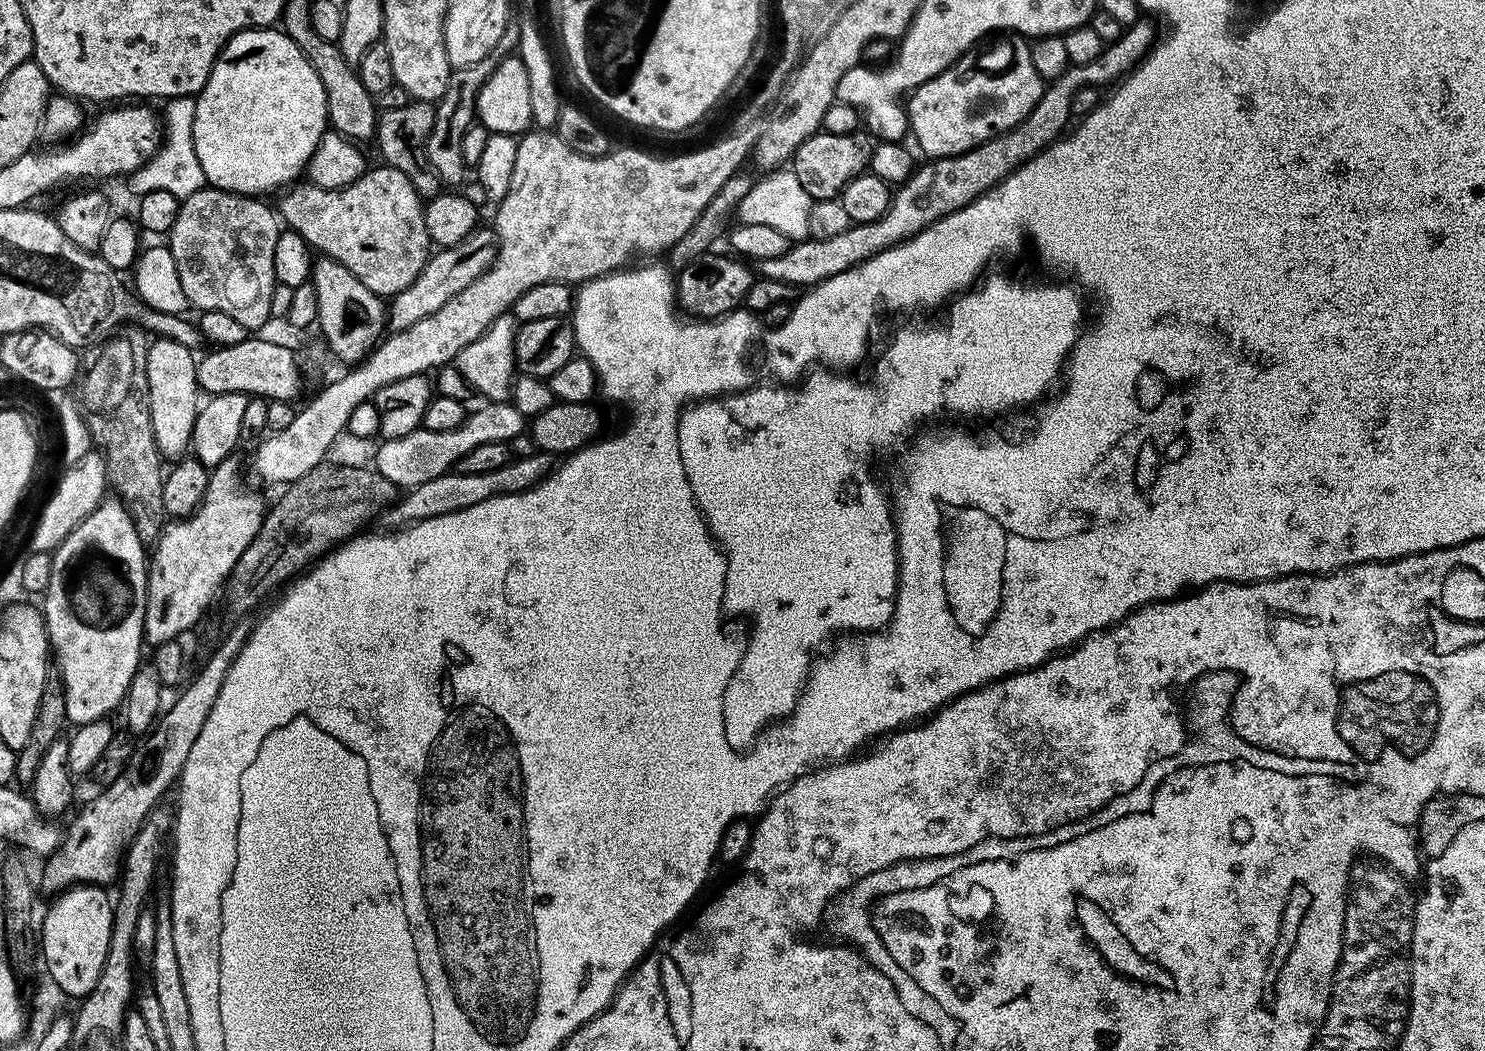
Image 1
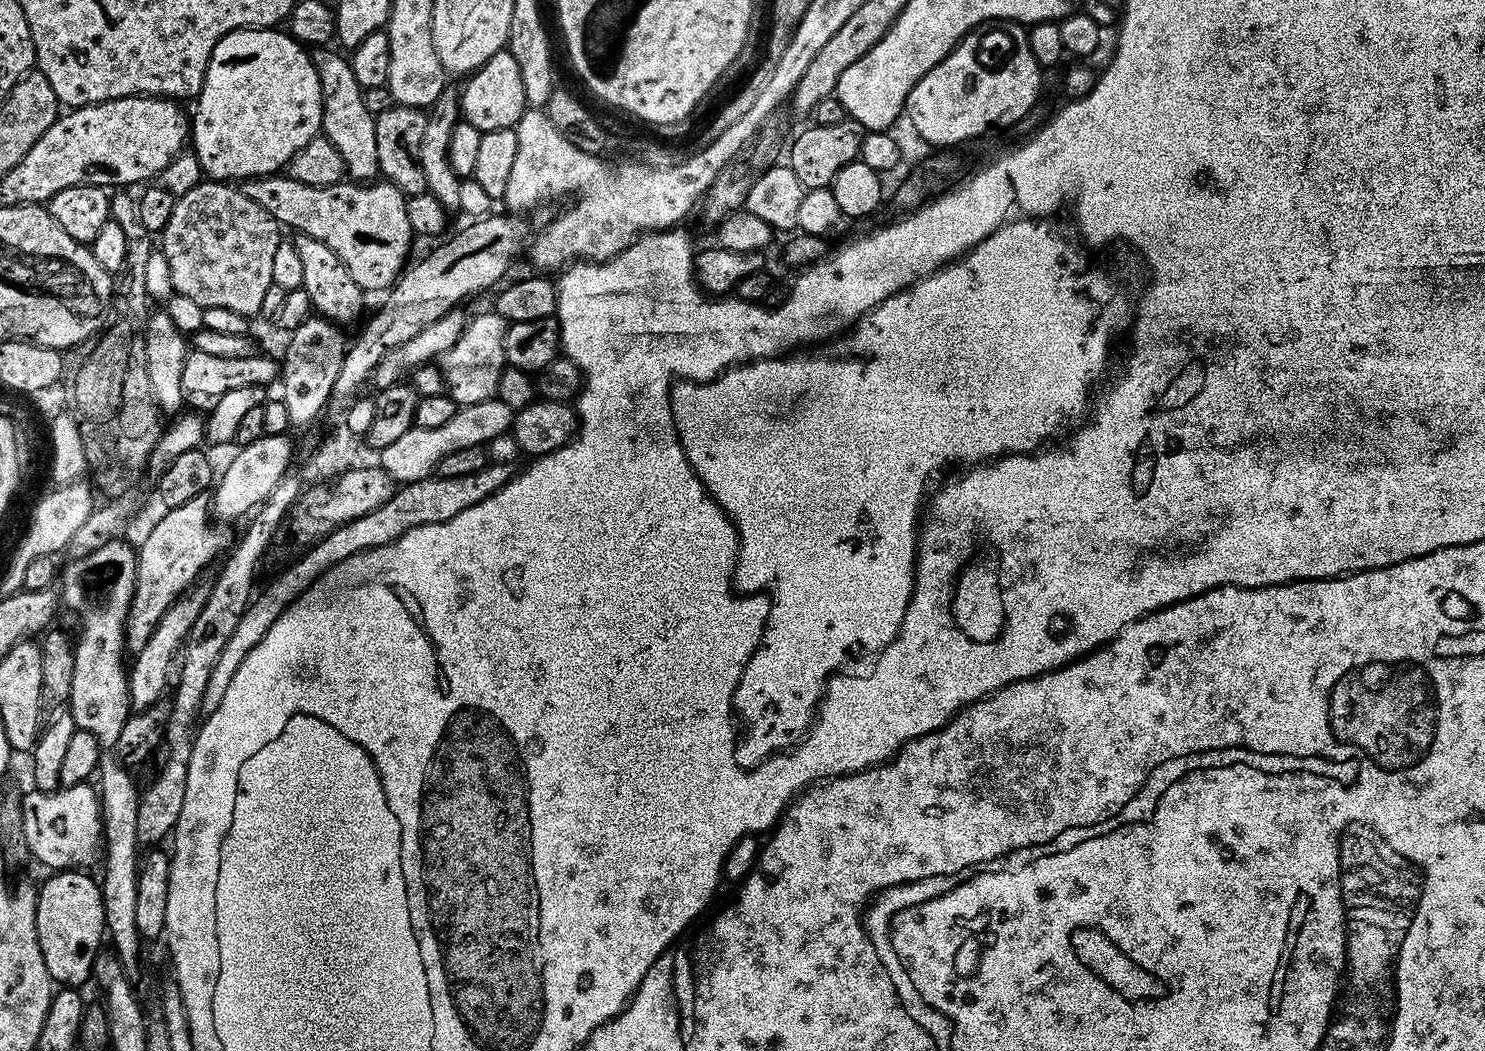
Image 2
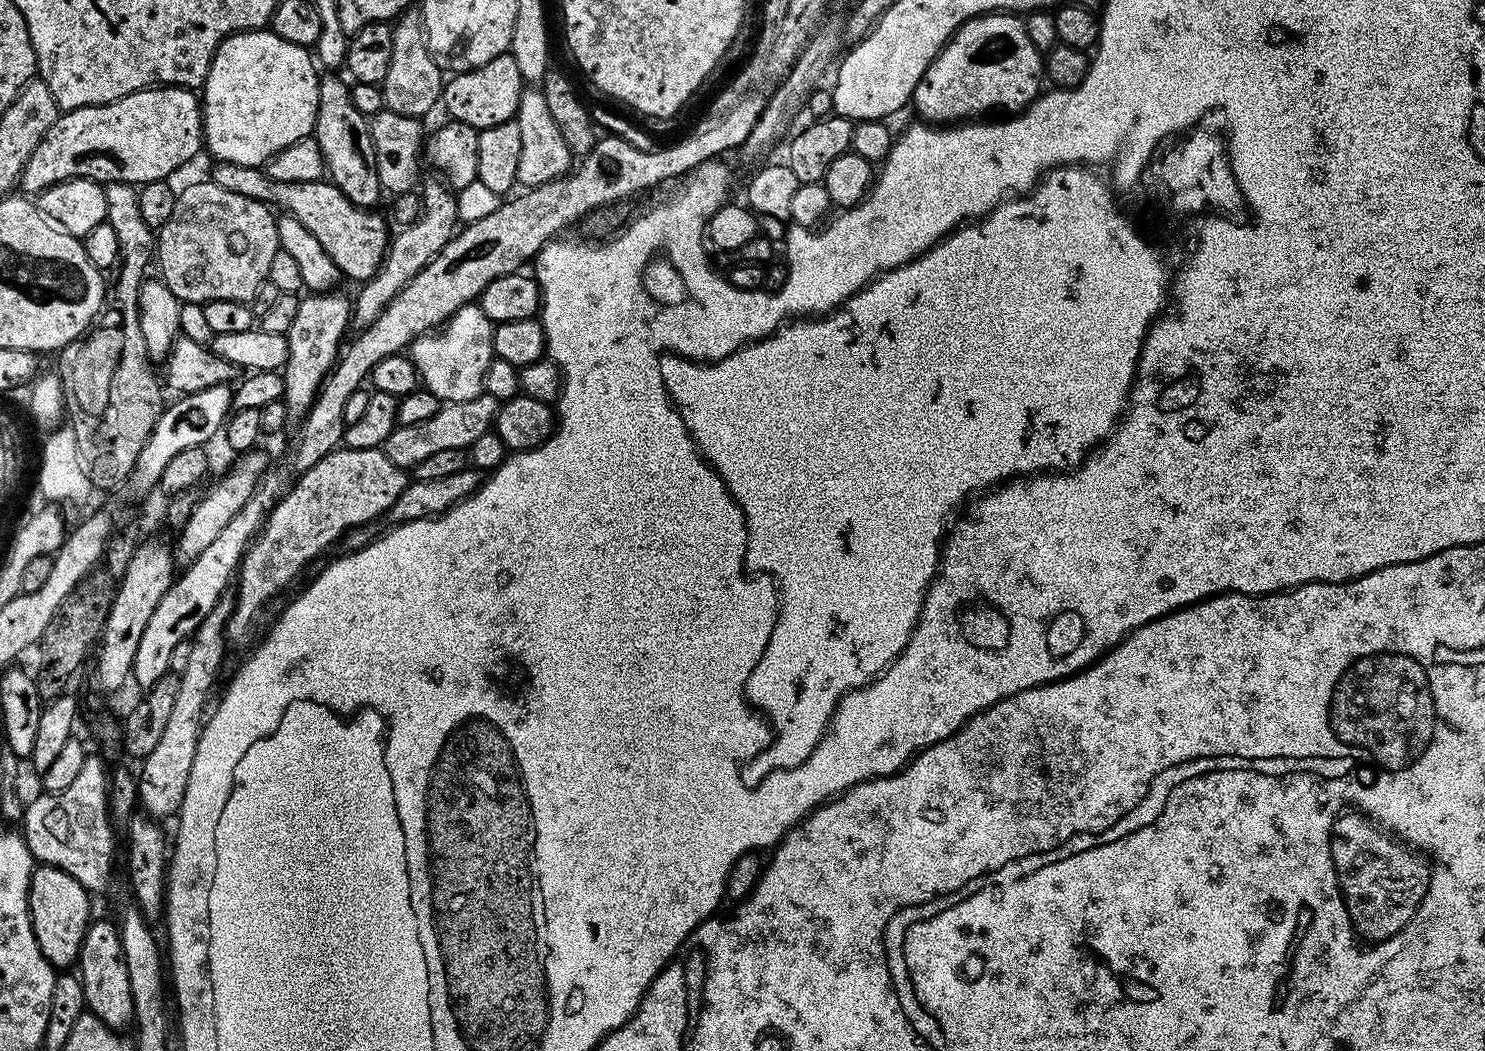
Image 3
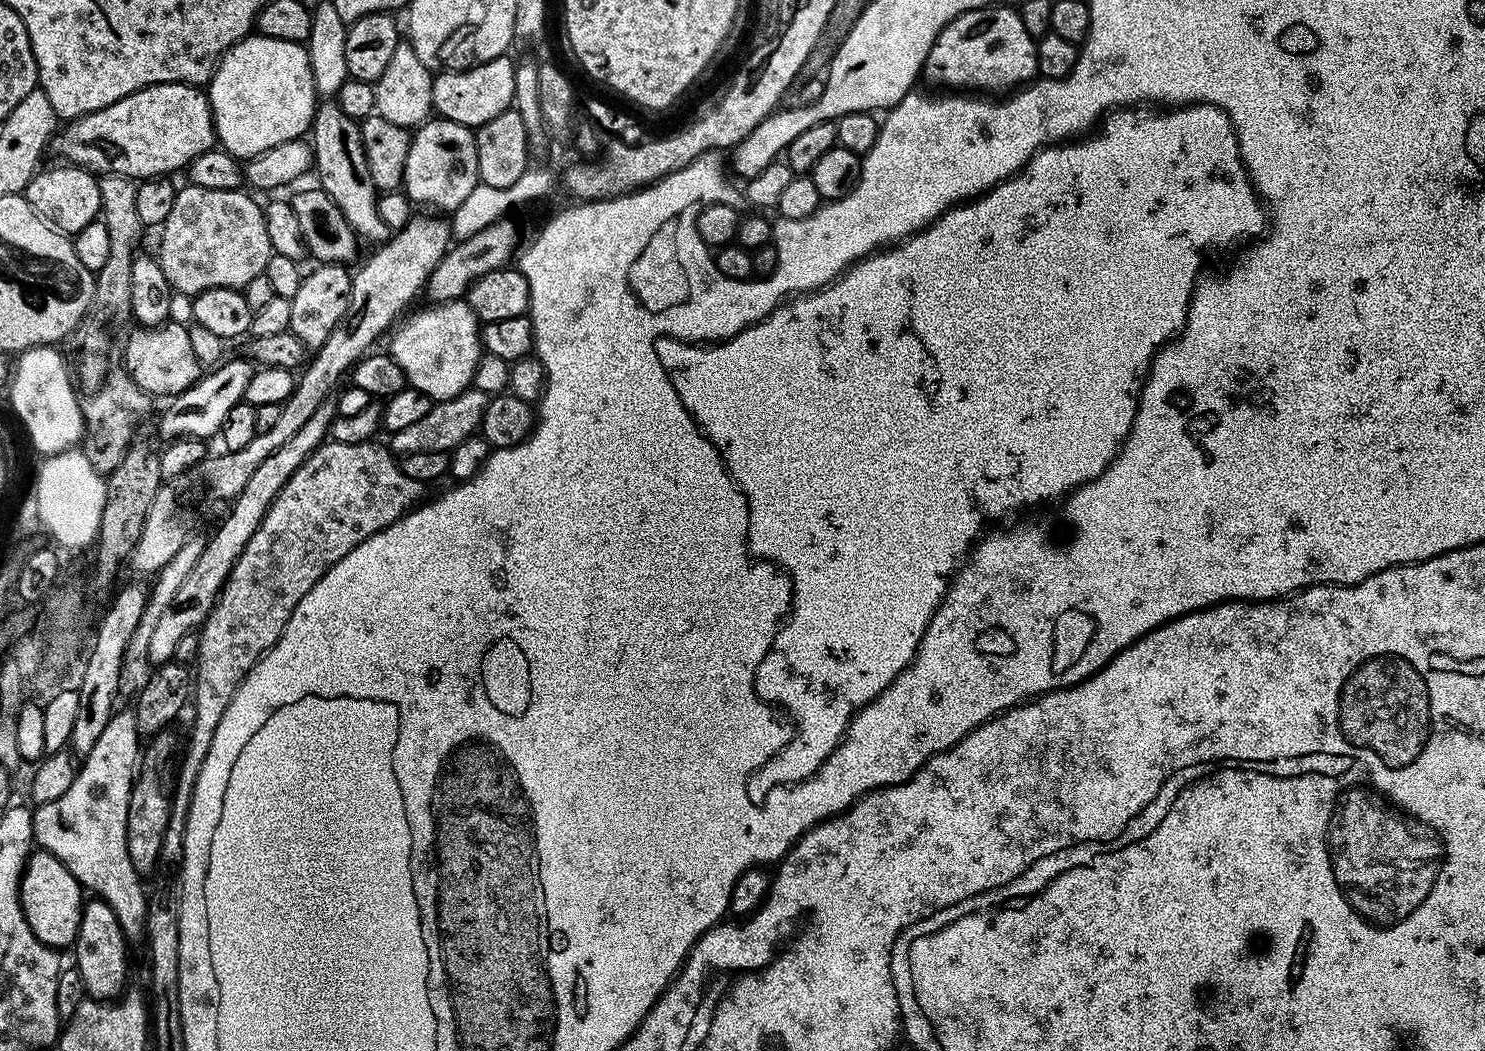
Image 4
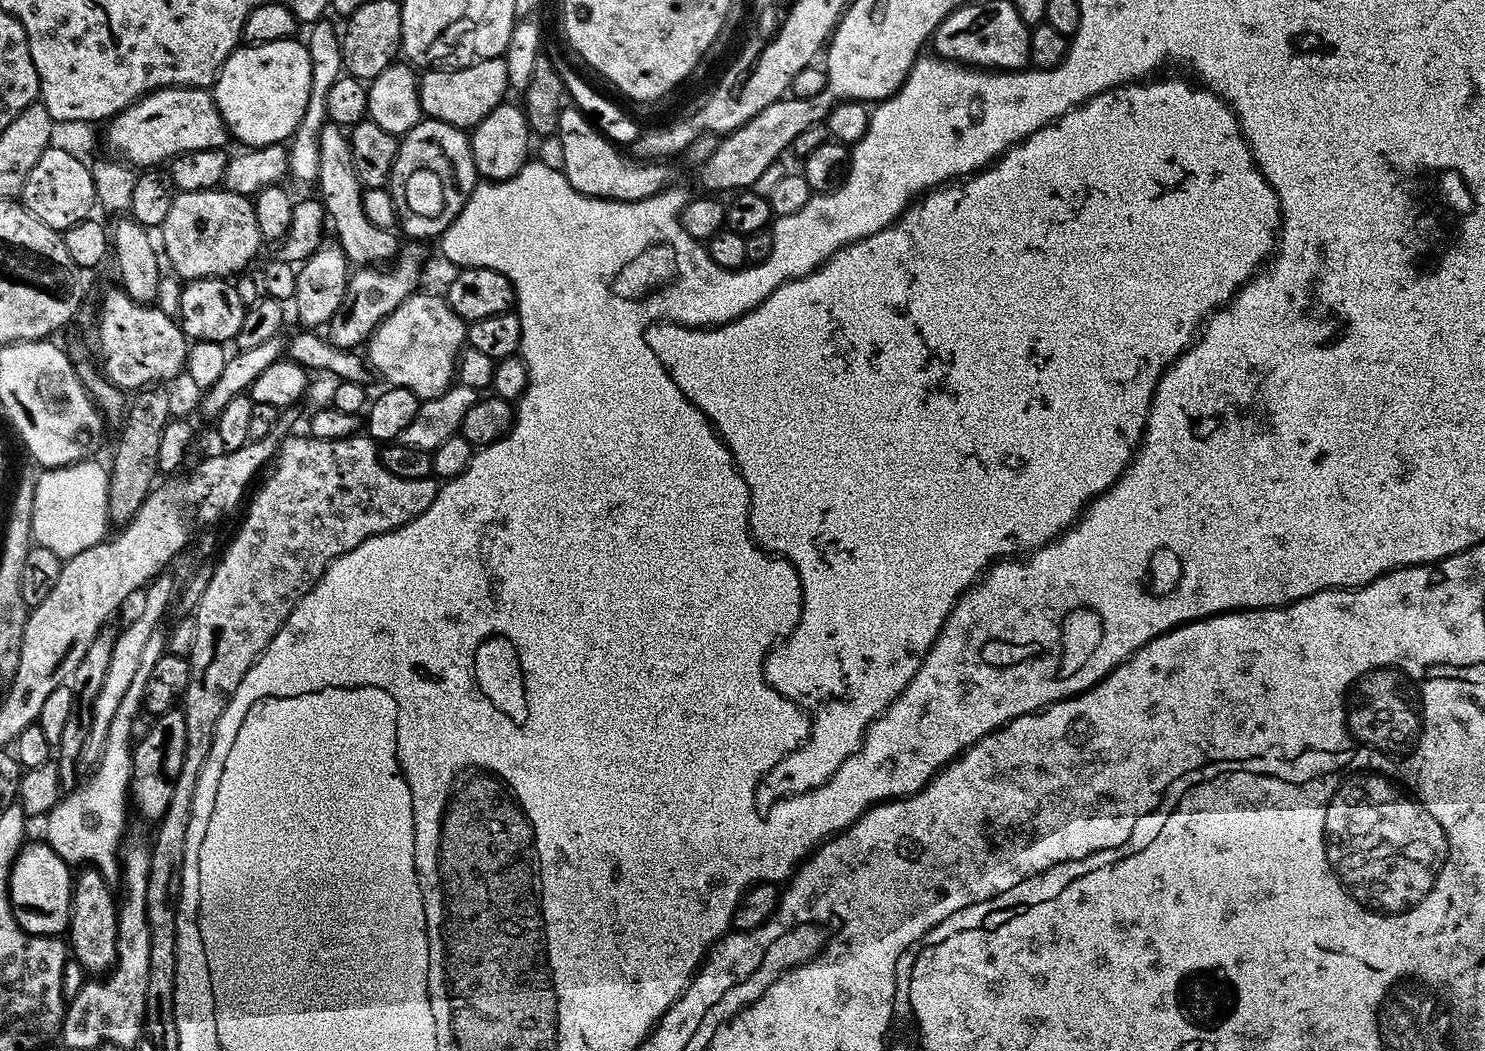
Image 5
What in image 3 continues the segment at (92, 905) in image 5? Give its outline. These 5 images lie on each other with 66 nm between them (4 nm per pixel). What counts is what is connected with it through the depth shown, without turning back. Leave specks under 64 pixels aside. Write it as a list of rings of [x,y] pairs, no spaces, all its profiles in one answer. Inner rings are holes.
[[[93,919],[80,947],[78,977],[85,992],[87,1011],[111,1028],[124,1030],[134,1020],[134,994],[130,994],[130,970],[126,970],[126,958],[122,950],[119,927],[108,920]]]

